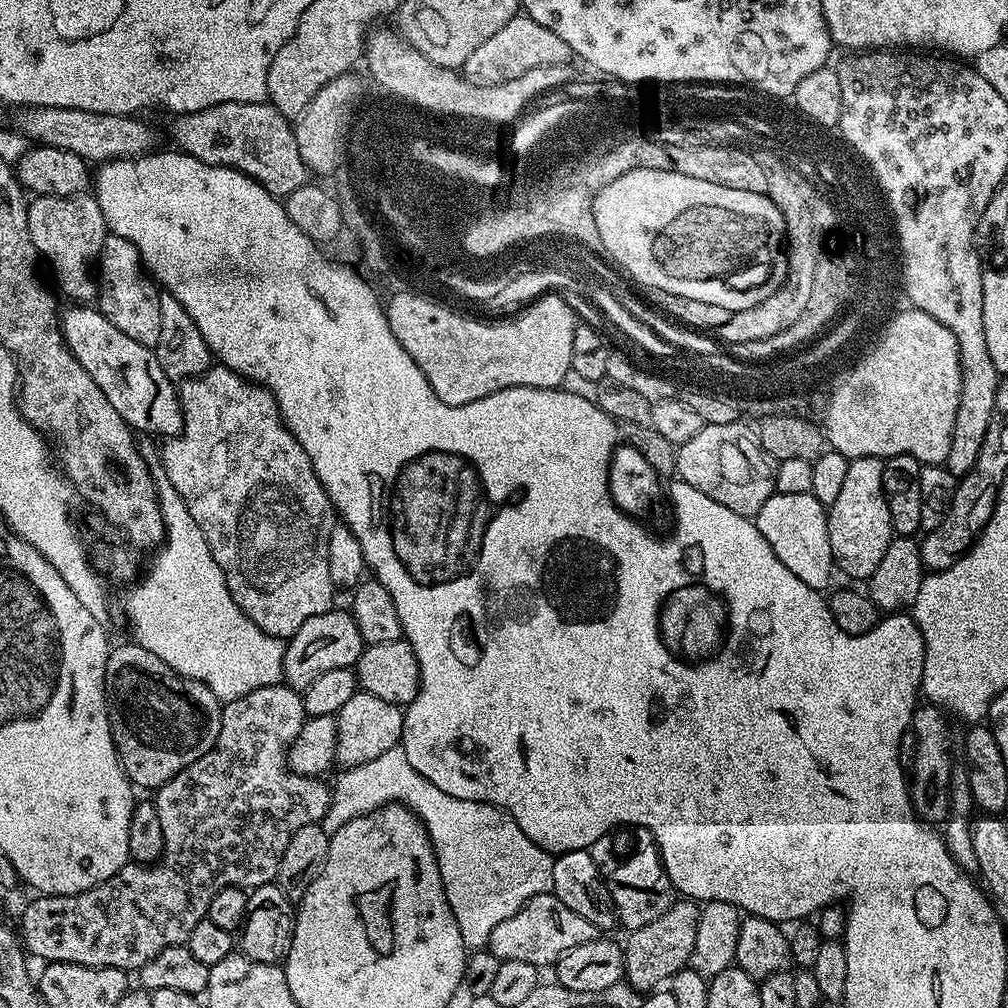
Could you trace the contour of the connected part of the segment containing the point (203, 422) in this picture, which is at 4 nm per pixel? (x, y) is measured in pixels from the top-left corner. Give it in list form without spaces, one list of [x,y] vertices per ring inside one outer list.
[[[213,366],[206,369],[201,376],[195,376],[183,381],[178,388],[180,394],[180,405],[182,406],[182,418],[184,428],[177,436],[171,437],[168,444],[160,452],[159,467],[163,468],[170,486],[178,490],[182,502],[186,502],[186,510],[190,510],[190,518],[198,522],[198,530],[202,530],[202,538],[206,538],[206,546],[210,546],[210,554],[214,554],[214,562],[218,562],[218,570],[226,578],[226,586],[238,602],[238,606],[266,634],[287,638],[295,634],[298,626],[318,614],[329,611],[333,607],[332,592],[334,585],[330,578],[330,562],[328,561],[328,543],[330,542],[330,530],[334,523],[334,509],[318,474],[314,474],[314,466],[302,450],[298,438],[284,424],[284,419],[280,416],[280,407],[276,405],[276,399],[267,388],[261,384],[254,384],[239,376],[234,370],[223,366]]]

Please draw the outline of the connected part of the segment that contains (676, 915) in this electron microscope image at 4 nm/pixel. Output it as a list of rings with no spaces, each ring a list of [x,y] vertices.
[[[680,898],[669,906],[666,914],[662,914],[662,918],[654,918],[654,922],[650,922],[650,926],[642,926],[638,930],[627,933],[628,941],[623,941],[622,944],[624,949],[624,980],[637,993],[651,993],[663,985],[660,984],[663,980],[664,983],[671,981],[675,972],[681,972],[682,969],[689,967],[694,956],[694,938],[698,938],[700,909],[701,905],[697,901]]]

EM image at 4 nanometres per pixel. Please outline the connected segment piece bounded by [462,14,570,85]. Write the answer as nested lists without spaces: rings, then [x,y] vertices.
[[[518,14],[498,34],[486,38],[470,58],[466,58],[462,69],[467,79],[477,84],[504,84],[507,80],[518,78],[526,74],[526,70],[534,70],[534,66],[554,66],[555,64],[568,64],[570,53],[566,42],[558,38],[552,30],[546,30],[546,26],[538,26],[530,17]]]

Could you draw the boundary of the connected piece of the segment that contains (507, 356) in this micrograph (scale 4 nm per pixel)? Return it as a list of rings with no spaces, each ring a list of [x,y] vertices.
[[[397,290],[387,297],[386,315],[394,338],[414,358],[434,394],[450,406],[518,386],[560,388],[572,372],[570,349],[578,318],[559,294],[545,294],[507,318],[471,320],[428,296]]]

